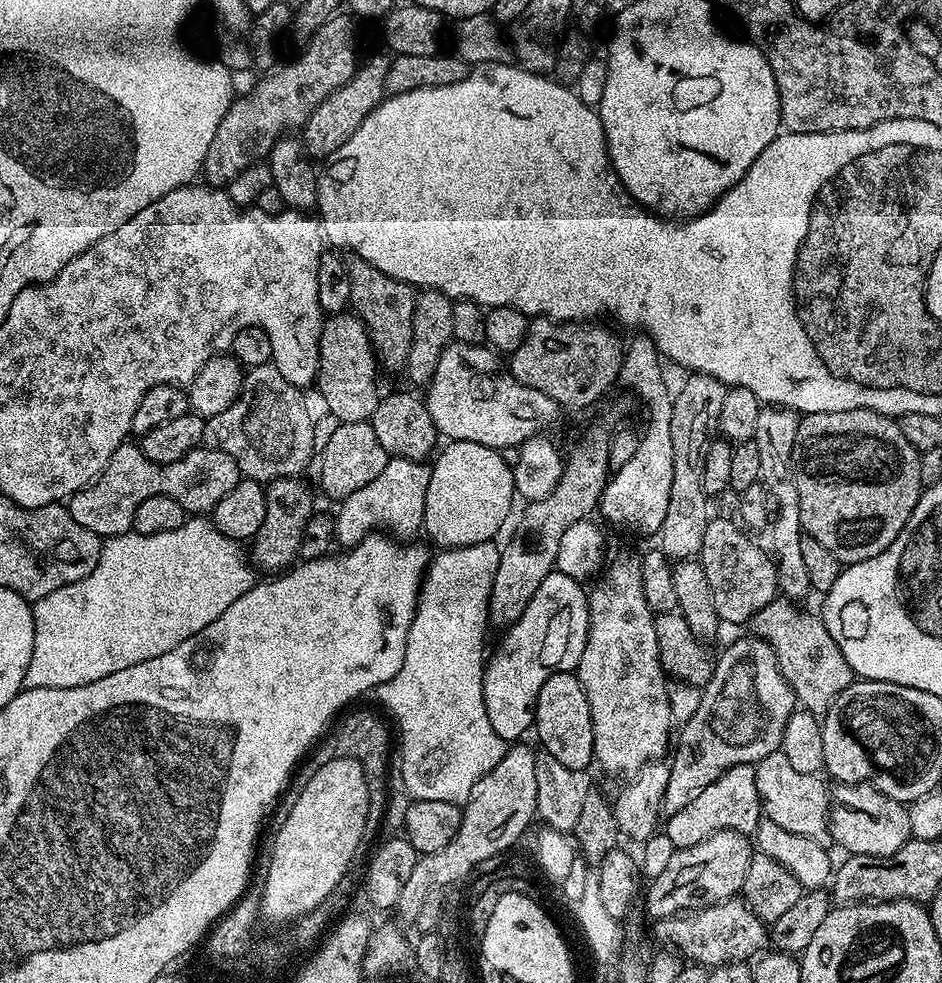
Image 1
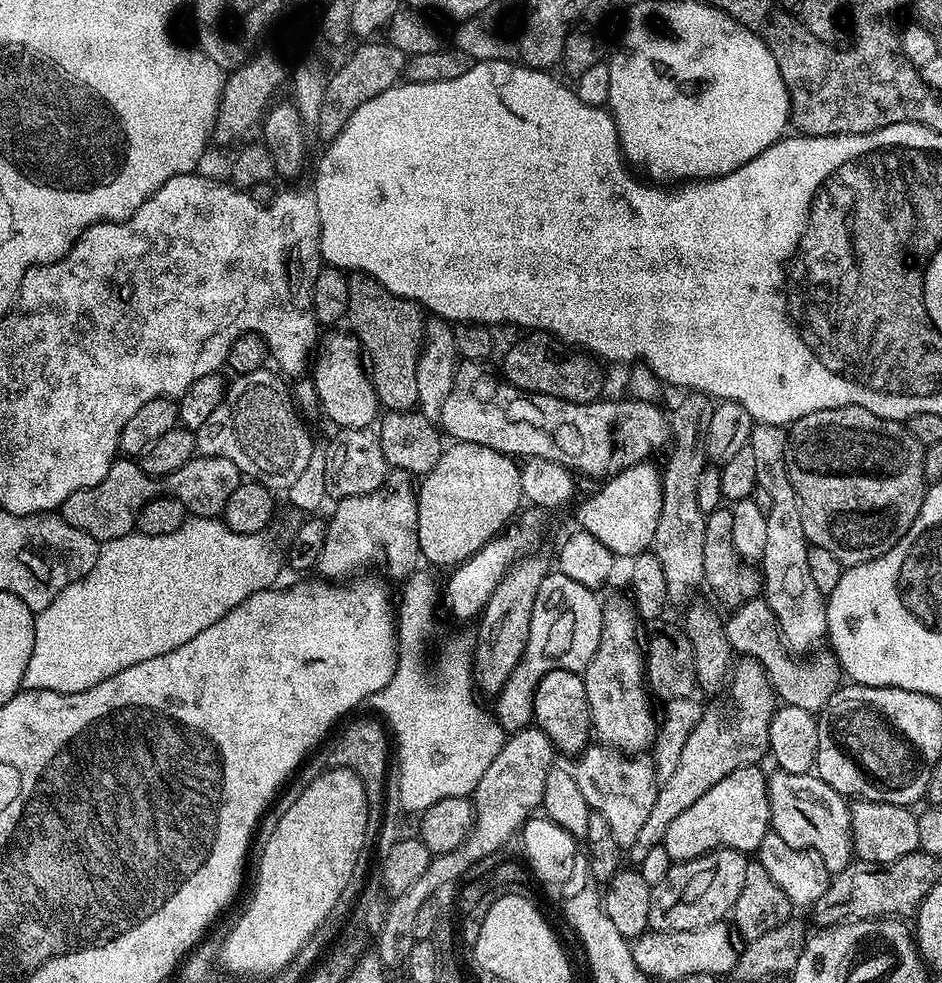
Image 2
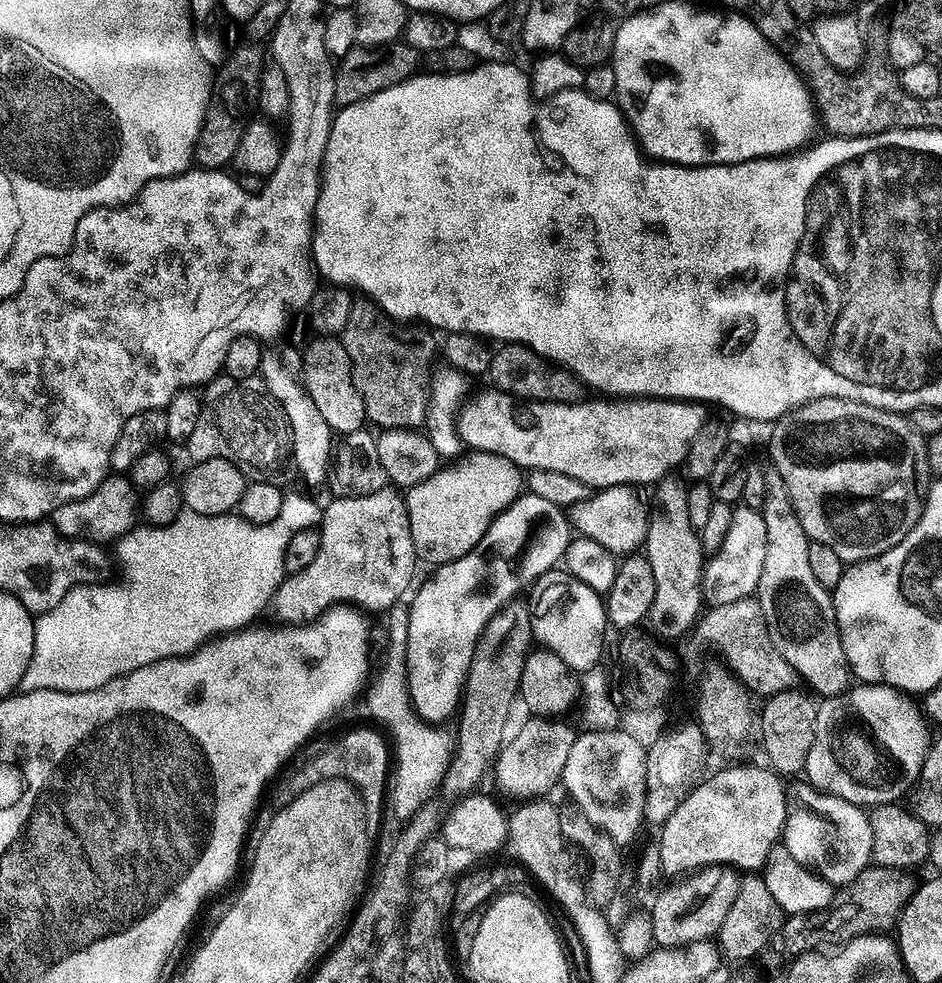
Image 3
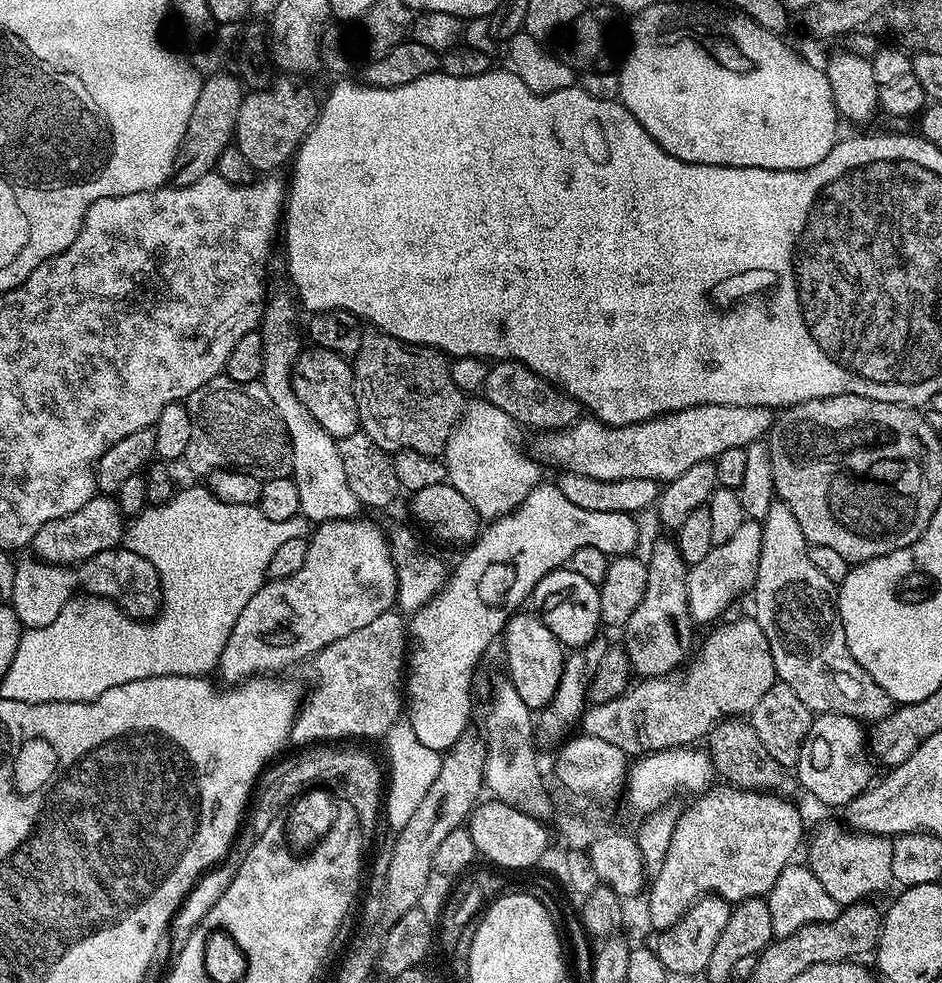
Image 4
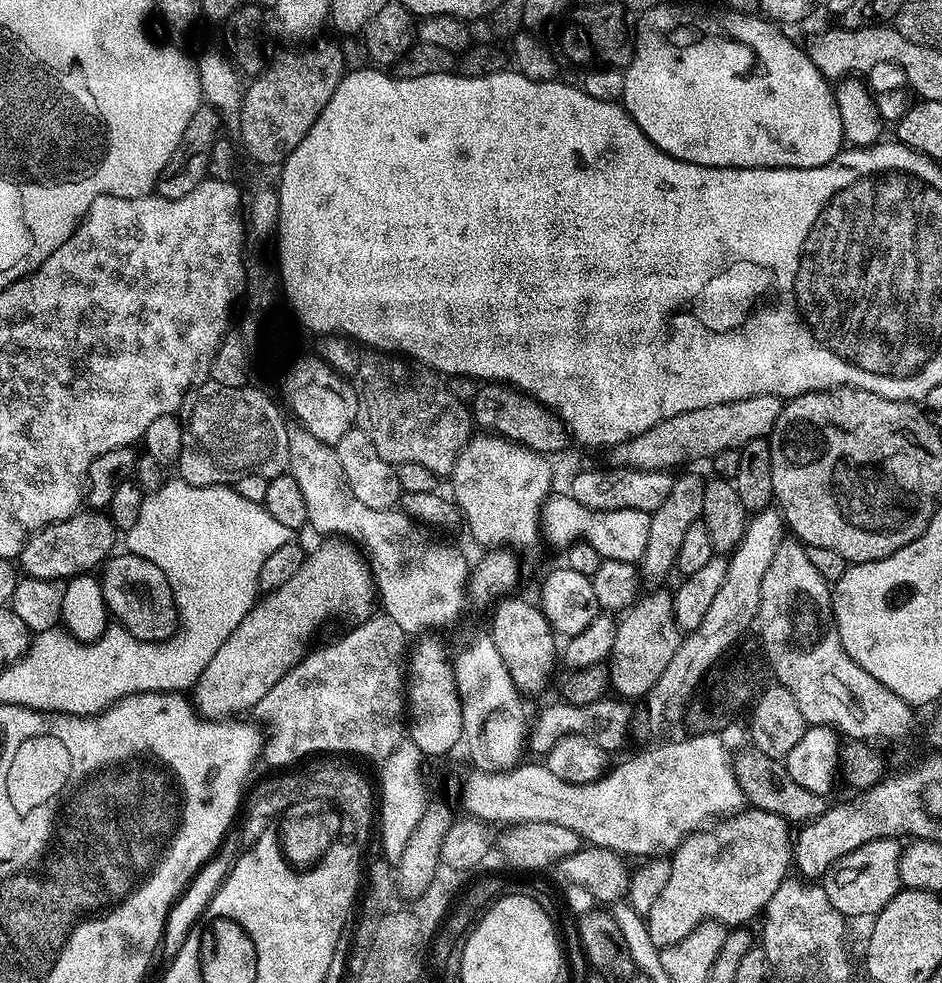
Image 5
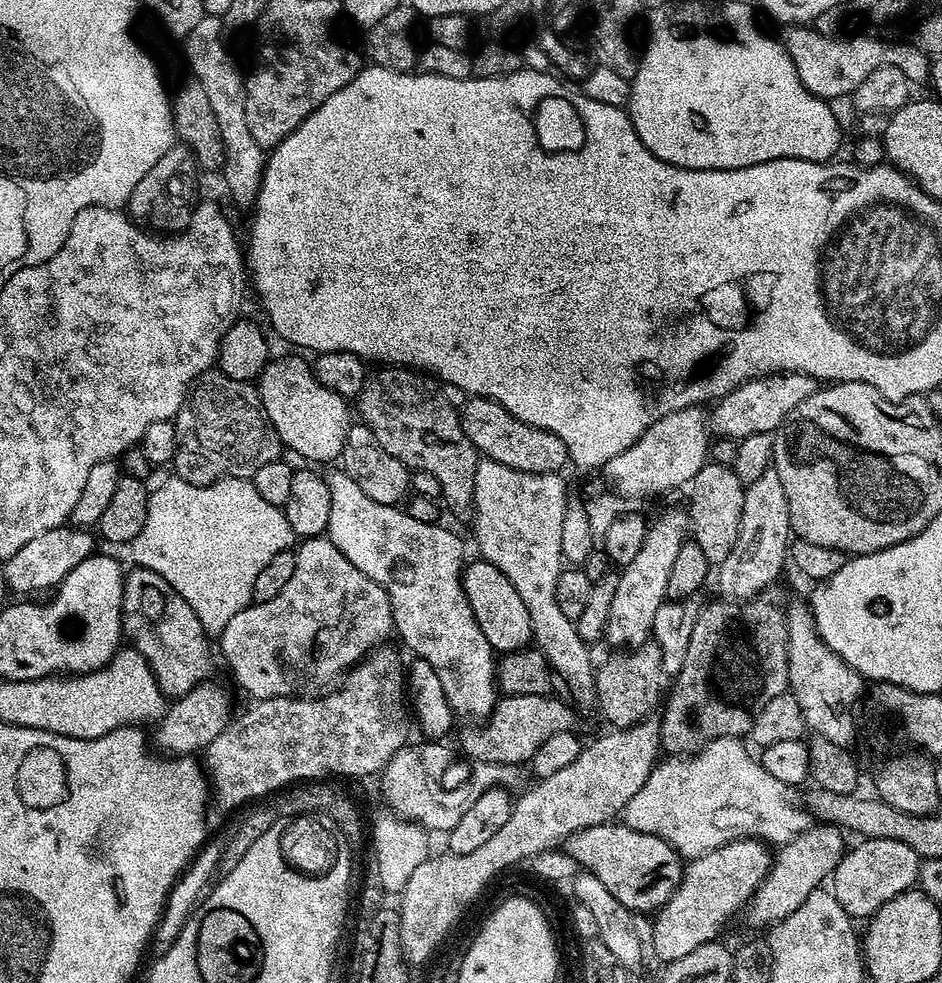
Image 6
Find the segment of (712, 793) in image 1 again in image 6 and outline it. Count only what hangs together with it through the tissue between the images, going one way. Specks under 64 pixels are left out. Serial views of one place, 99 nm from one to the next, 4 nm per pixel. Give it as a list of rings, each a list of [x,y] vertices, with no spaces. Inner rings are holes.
[[[745,838],[732,840],[726,846],[689,859],[684,866],[680,885],[655,913],[650,931],[653,944],[650,949],[660,962],[669,964],[674,958],[683,958],[697,946],[717,939],[731,916],[741,915],[742,909],[752,899],[758,886],[772,868],[773,853],[762,840]]]

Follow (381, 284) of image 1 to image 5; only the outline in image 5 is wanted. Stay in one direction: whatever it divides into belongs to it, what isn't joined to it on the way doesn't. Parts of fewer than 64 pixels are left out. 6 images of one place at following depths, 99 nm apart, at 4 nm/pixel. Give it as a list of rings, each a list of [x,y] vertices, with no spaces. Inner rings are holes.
[[[372,354],[369,360],[368,357],[361,359],[360,369],[354,377],[354,387],[358,398],[356,424],[363,432],[370,434],[378,454],[382,454],[386,462],[395,465],[418,462],[418,466],[426,466],[426,470],[438,478],[451,477],[462,450],[473,435],[474,421],[469,405],[454,398],[447,383],[437,373],[431,368],[413,366],[396,354]]]

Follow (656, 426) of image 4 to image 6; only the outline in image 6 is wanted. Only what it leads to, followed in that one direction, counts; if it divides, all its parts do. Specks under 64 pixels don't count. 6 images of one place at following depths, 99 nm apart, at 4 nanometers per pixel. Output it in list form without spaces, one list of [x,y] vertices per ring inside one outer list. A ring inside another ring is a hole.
[[[778,372],[765,375],[763,378],[748,380],[738,385],[730,394],[715,401],[710,412],[710,428],[717,437],[726,440],[744,440],[752,434],[775,433],[780,423],[798,406],[798,402],[806,402],[810,394],[818,387],[817,380],[801,372]]]

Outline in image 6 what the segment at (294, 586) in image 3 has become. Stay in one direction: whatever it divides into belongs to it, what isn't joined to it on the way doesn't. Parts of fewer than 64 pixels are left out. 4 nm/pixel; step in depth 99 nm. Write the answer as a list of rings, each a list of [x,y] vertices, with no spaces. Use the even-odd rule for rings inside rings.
[[[202,683],[175,702],[169,703],[164,716],[155,725],[154,744],[161,753],[171,754],[176,758],[203,753],[233,719],[234,711],[232,712],[232,704],[228,701],[227,690],[220,684],[212,683]]]

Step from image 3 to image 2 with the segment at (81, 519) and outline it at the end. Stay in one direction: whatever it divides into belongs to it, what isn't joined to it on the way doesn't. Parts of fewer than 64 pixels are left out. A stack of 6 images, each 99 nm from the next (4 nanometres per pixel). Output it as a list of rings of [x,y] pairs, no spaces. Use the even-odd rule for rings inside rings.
[[[117,458],[112,461],[110,470],[106,470],[106,478],[98,482],[98,486],[86,486],[86,490],[74,490],[66,502],[62,502],[58,514],[74,530],[82,530],[82,534],[90,534],[97,542],[113,540],[129,535],[135,529],[136,519],[146,506],[148,500],[153,500],[157,494],[163,493],[165,481],[155,476],[147,476],[132,458]]]

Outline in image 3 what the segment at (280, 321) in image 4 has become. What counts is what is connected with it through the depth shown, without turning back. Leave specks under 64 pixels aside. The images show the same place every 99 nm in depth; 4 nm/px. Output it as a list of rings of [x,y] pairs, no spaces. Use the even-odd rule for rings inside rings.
[[[284,344],[281,348],[269,347],[260,363],[258,375],[264,381],[266,390],[270,390],[270,394],[282,406],[282,410],[288,419],[288,430],[292,433],[292,464],[298,476],[300,472],[301,478],[312,488],[318,487],[319,484],[327,485],[334,459],[334,433],[331,426],[326,422],[326,418],[322,418],[318,406],[314,406],[310,394],[304,389],[301,349],[299,347],[296,349],[292,344]]]

